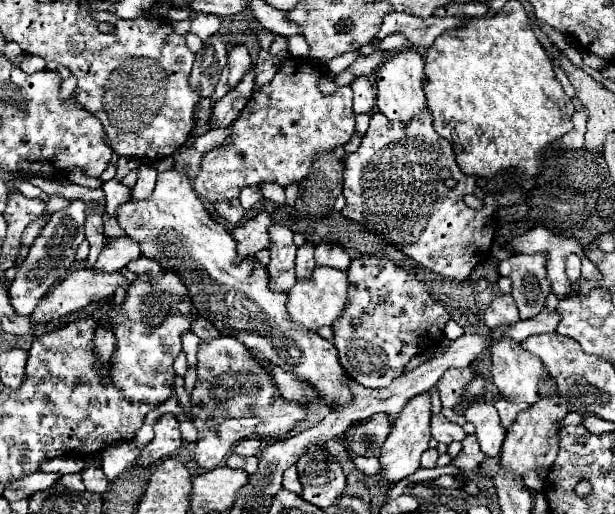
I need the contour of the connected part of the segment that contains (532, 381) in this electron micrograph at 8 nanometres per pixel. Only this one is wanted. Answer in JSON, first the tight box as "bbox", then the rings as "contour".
{"bbox":[490,337,546,405],"contour":[[[510,337],[492,339],[492,343],[490,343],[490,361],[492,361],[492,381],[494,381],[494,385],[498,387],[498,391],[504,399],[520,401],[520,403],[526,403],[526,405],[532,405],[540,399],[538,383],[546,377],[546,369],[540,363],[540,359],[536,359],[536,355],[528,353],[522,347],[522,343],[512,341]]]}

